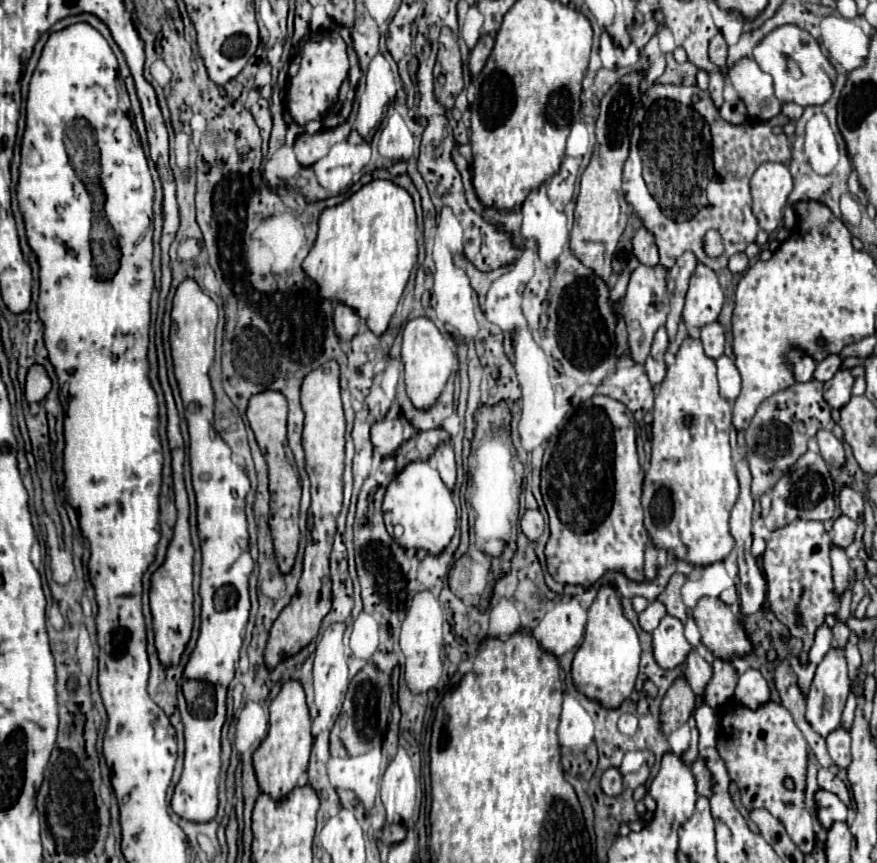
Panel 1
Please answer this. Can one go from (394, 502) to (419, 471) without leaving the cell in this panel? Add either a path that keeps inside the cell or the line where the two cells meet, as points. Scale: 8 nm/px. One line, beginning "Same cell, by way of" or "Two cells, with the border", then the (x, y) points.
Same cell, by way of (409, 488)

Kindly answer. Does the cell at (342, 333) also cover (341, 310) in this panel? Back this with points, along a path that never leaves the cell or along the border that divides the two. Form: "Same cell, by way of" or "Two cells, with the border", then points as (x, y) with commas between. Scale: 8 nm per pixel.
Same cell, by way of (339, 322)

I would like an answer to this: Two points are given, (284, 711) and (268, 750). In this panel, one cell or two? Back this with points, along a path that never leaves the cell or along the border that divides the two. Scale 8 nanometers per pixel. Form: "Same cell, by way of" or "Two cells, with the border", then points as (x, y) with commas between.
Same cell, by way of (278, 730)

